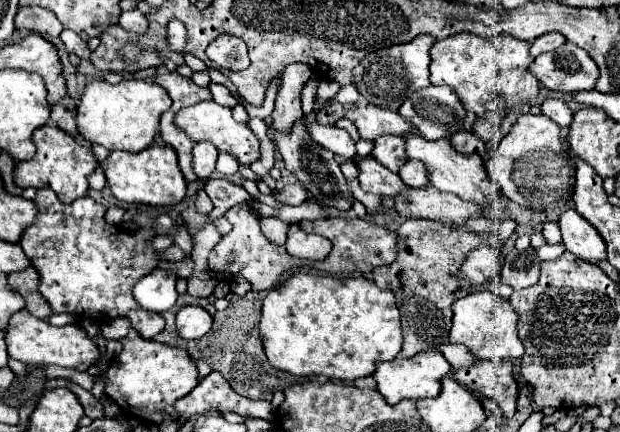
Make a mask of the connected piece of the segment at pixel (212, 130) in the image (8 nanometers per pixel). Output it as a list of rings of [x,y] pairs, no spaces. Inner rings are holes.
[[[200,101],[192,107],[184,107],[176,113],[176,127],[180,127],[194,143],[198,141],[210,141],[212,145],[218,147],[218,151],[232,155],[234,159],[238,159],[238,163],[242,165],[250,165],[260,157],[258,151],[258,139],[256,135],[250,131],[250,127],[234,121],[232,117],[232,109],[230,107],[222,107],[214,101]]]

